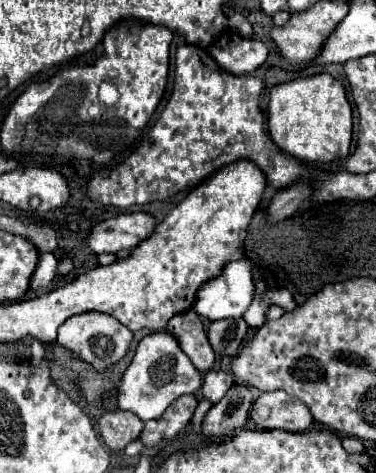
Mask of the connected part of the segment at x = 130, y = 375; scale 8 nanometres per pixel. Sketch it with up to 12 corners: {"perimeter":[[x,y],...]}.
{"perimeter":[[165,332],[145,336],[117,408],[159,418],[201,374]]}

